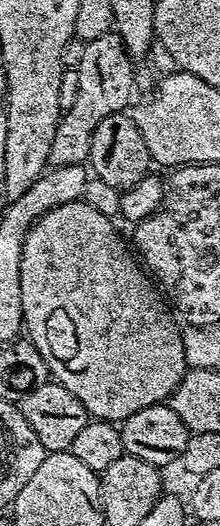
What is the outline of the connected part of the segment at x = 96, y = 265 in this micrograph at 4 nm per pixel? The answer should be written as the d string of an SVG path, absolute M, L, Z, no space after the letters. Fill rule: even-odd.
M73 201L46 213L45 216L35 222L33 228L27 234L24 251L22 252L21 286L24 294L24 329L28 334L29 340L45 350L55 362L58 360L78 380L72 383L69 382L68 388L84 403L84 407L90 412L91 418L111 423L123 423L129 420L130 417L163 404L167 398L177 392L188 372L188 366L184 355L182 329L180 325L174 322L175 314L168 308L159 286L152 280L149 272L136 260L131 246L129 244L126 246L122 242L122 237L114 230L113 223L114 221L109 216L100 214L100 212L93 210L92 207L82 201Z

